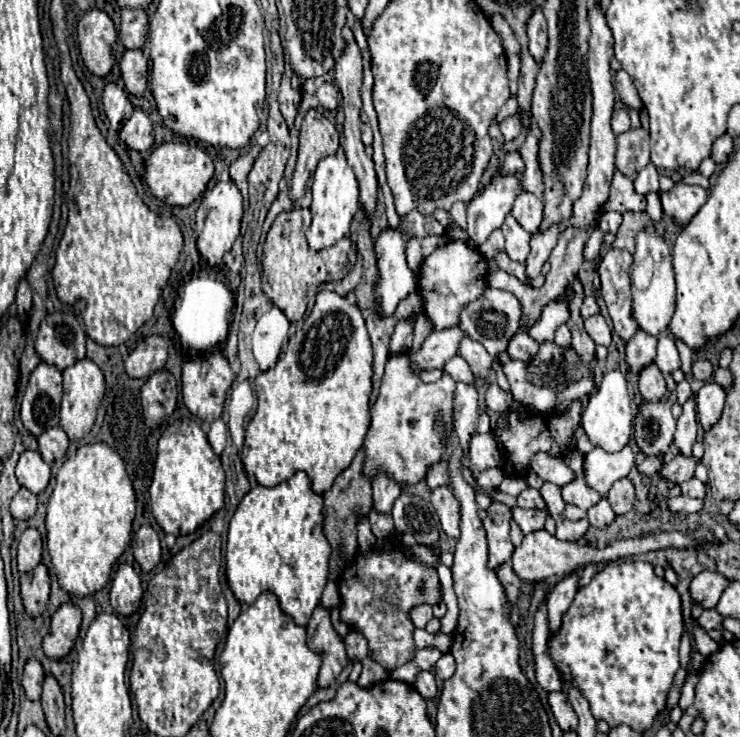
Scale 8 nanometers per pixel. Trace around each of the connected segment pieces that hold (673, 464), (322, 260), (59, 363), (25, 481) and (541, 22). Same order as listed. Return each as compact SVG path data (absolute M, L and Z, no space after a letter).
M678 453L676 457L672 457L668 463L664 463L662 467L662 477L668 479L670 483L684 483L684 481L690 481L694 477L694 469L696 469L696 463L698 459L696 457L686 457L682 453Z
M309 208L284 211L274 219L264 243L262 291L292 323L304 317L308 293L316 291L322 283L340 281L356 261L356 247L346 237L330 249L322 249L318 253L310 251L304 233L311 221L312 214Z
M48 315L42 321L40 333L36 337L36 353L44 363L64 371L86 357L84 325L74 315Z
M24 451L16 465L16 477L22 487L38 495L50 481L50 465L44 463L38 451Z
M542 7L534 9L534 13L528 17L526 33L528 33L528 49L536 59L536 63L540 63L548 47L548 29L546 29L546 19L542 15Z

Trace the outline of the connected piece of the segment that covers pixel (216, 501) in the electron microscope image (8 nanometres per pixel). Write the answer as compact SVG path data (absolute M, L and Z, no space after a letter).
M178 421L158 441L154 477L150 485L150 507L164 533L174 537L194 533L216 511L224 507L224 469L196 421Z

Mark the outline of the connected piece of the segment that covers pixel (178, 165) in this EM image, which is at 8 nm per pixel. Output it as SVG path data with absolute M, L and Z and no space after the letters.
M164 143L150 153L144 177L148 189L156 199L172 207L186 207L206 191L206 185L212 179L212 175L214 175L214 163L204 149L184 143Z

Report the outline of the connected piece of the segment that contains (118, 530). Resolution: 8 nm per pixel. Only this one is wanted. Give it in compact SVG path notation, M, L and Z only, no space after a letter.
M106 443L82 445L74 457L64 461L62 469L56 475L56 487L48 501L46 531L52 567L56 571L60 587L66 593L74 597L92 597L108 583L114 563L130 543L134 513L136 513L136 495L126 475L124 461Z

